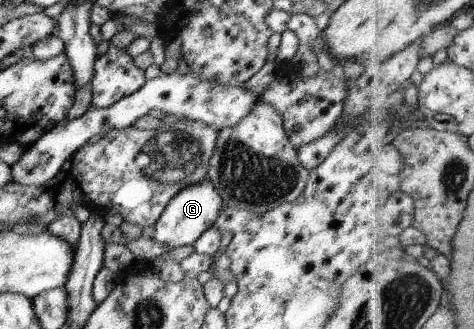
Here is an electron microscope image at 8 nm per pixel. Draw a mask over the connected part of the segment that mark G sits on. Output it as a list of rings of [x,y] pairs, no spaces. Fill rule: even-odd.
[[[209,179],[187,185],[179,189],[179,192],[176,192],[164,206],[163,212],[155,221],[153,238],[151,239],[156,243],[173,248],[193,244],[202,232],[212,226],[221,207],[219,195],[214,191]]]

